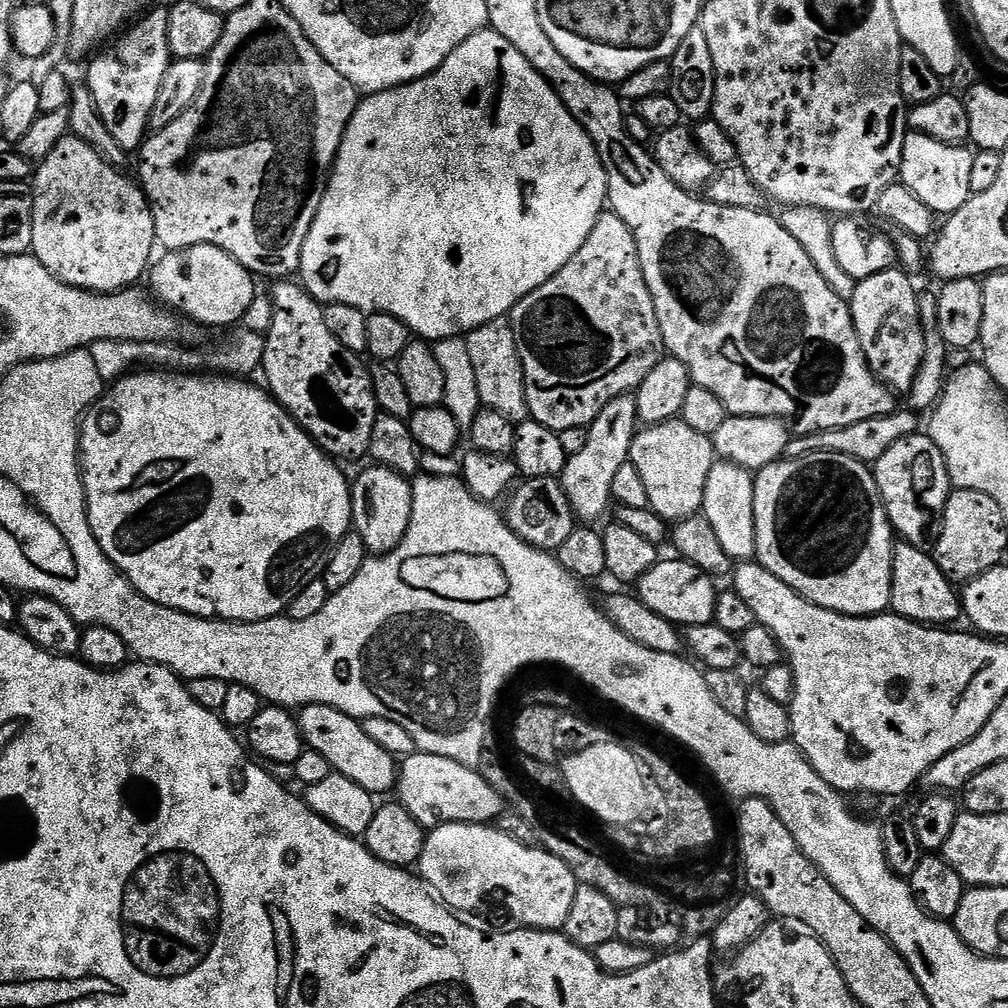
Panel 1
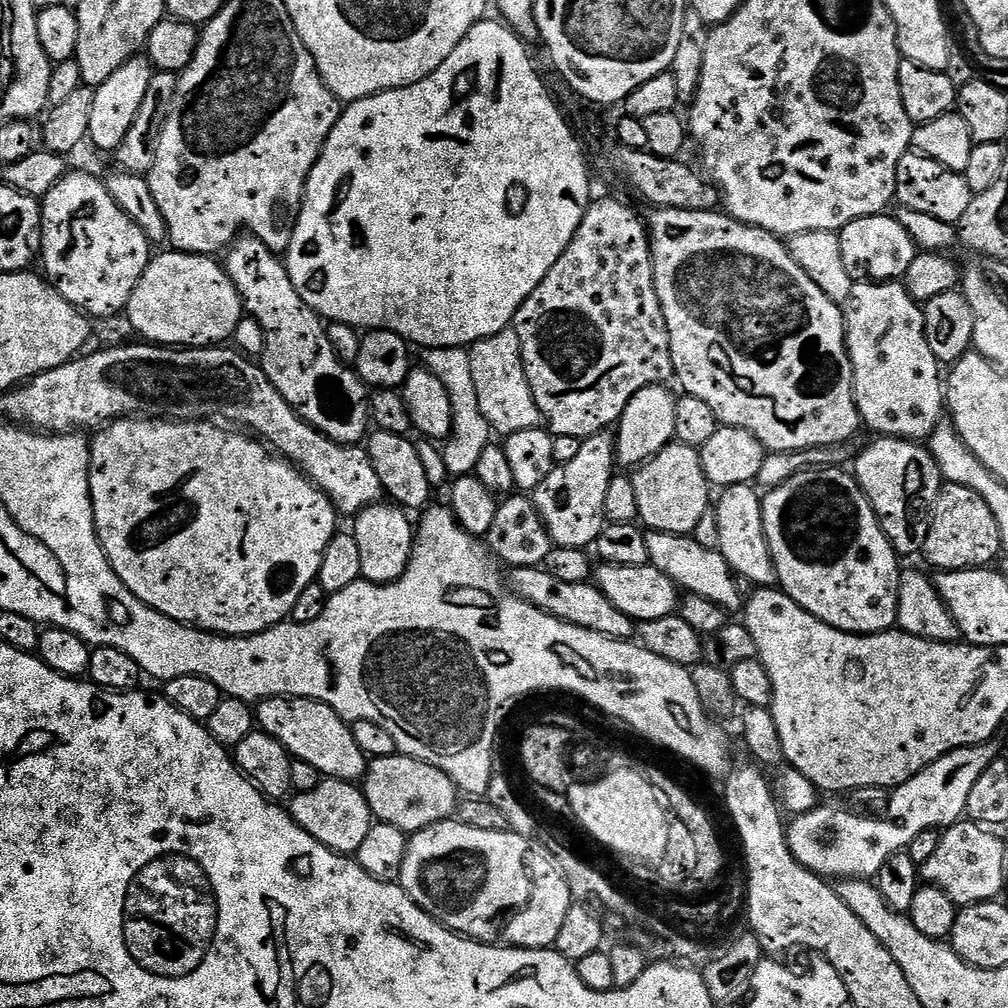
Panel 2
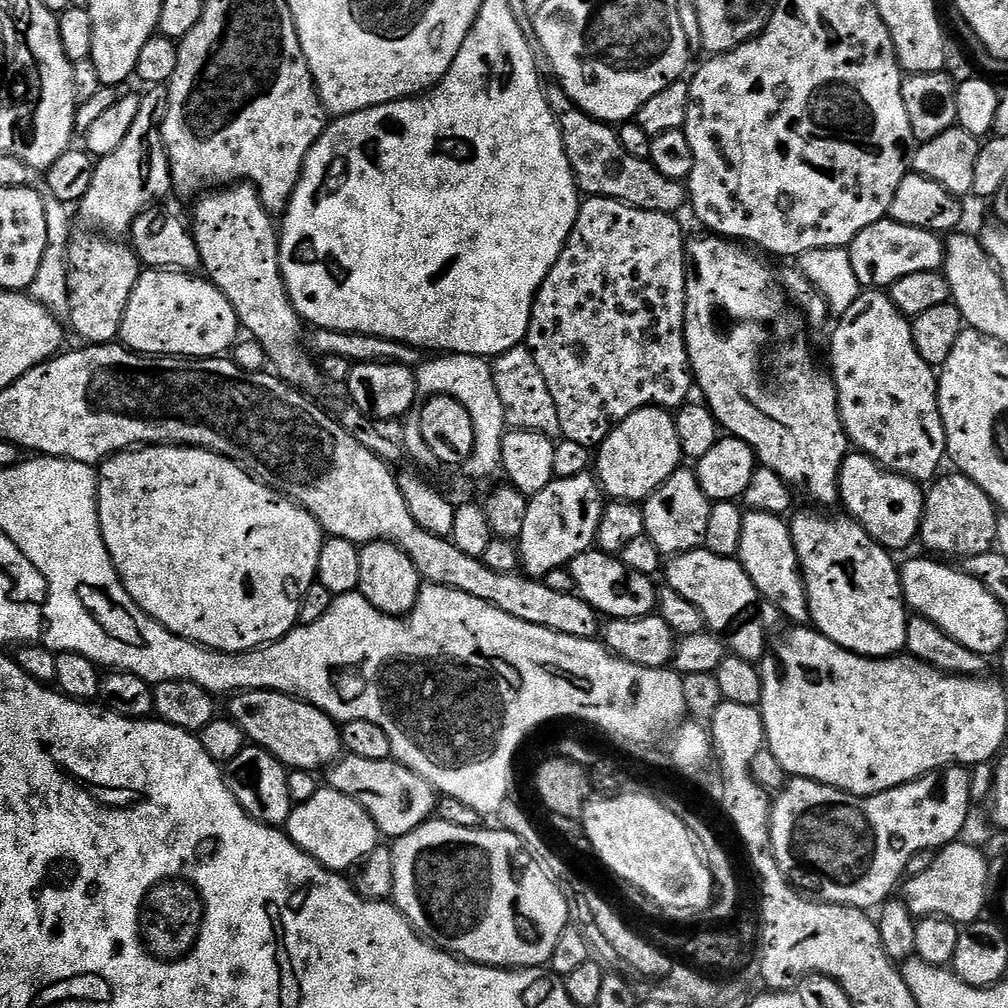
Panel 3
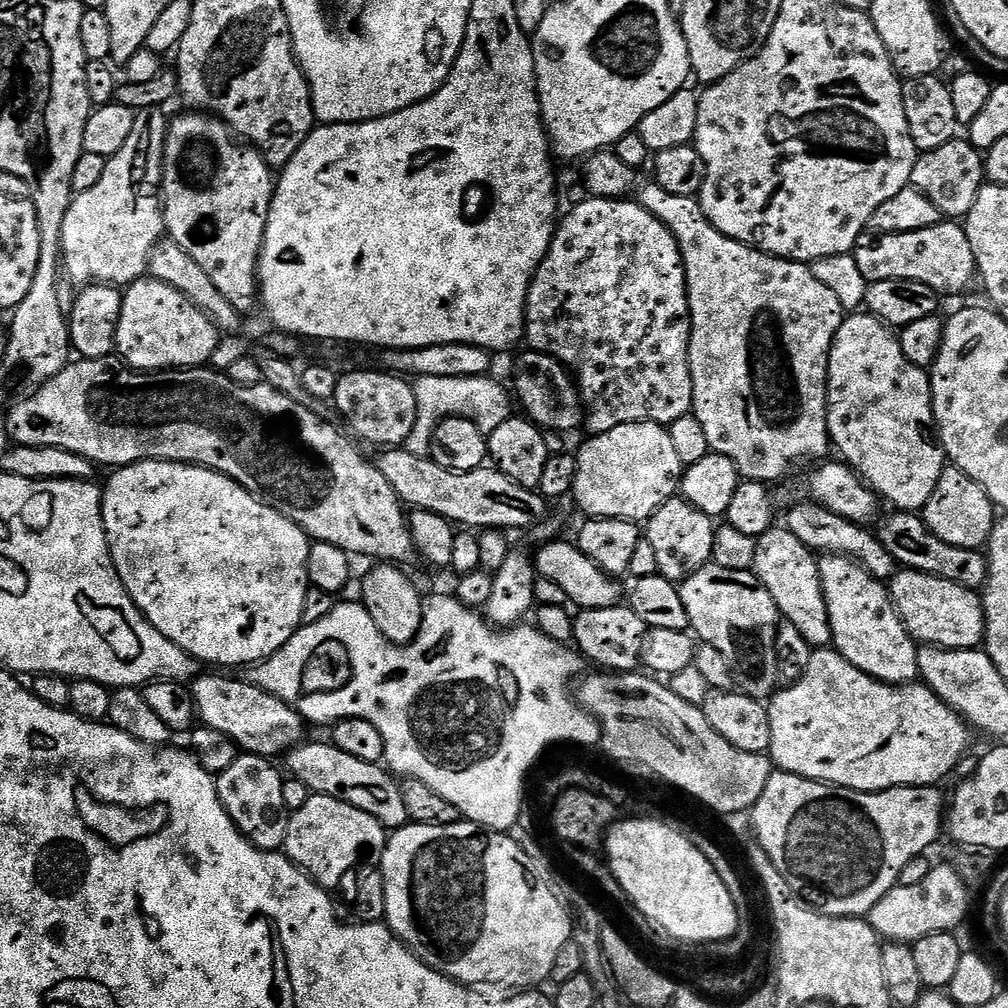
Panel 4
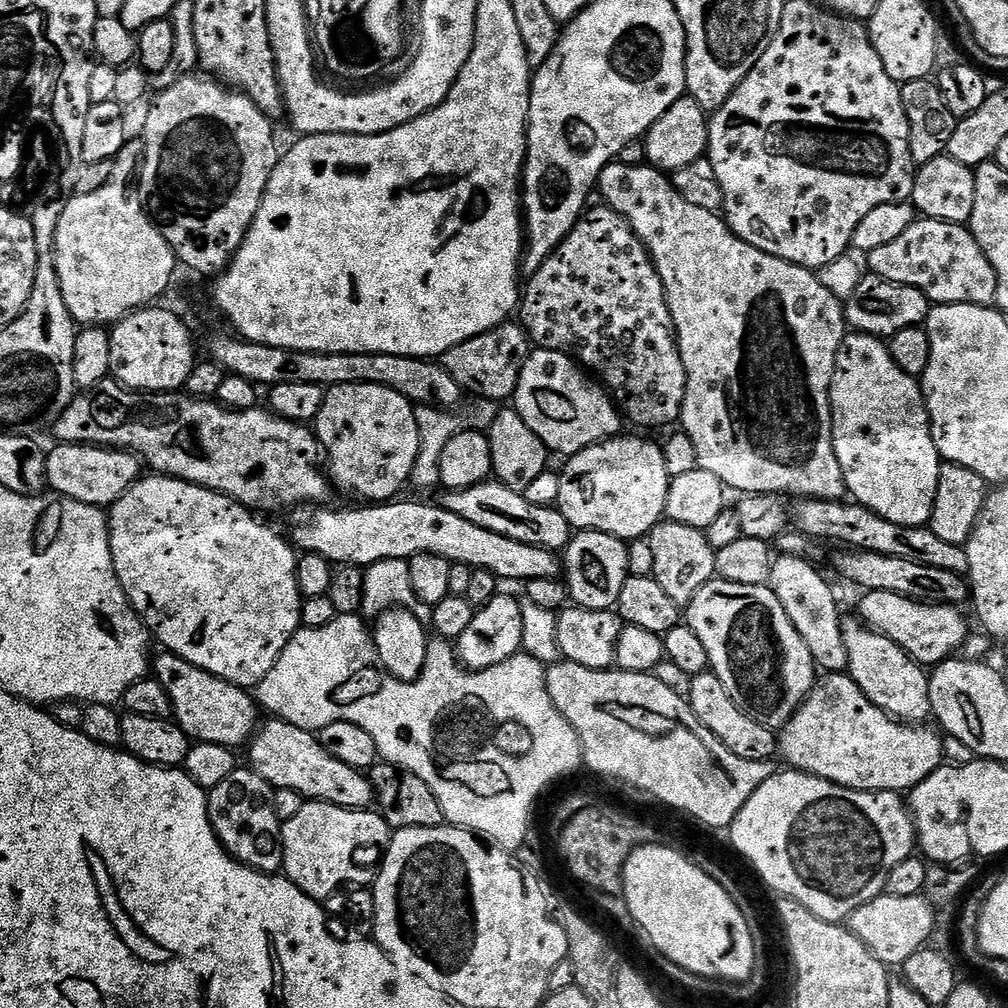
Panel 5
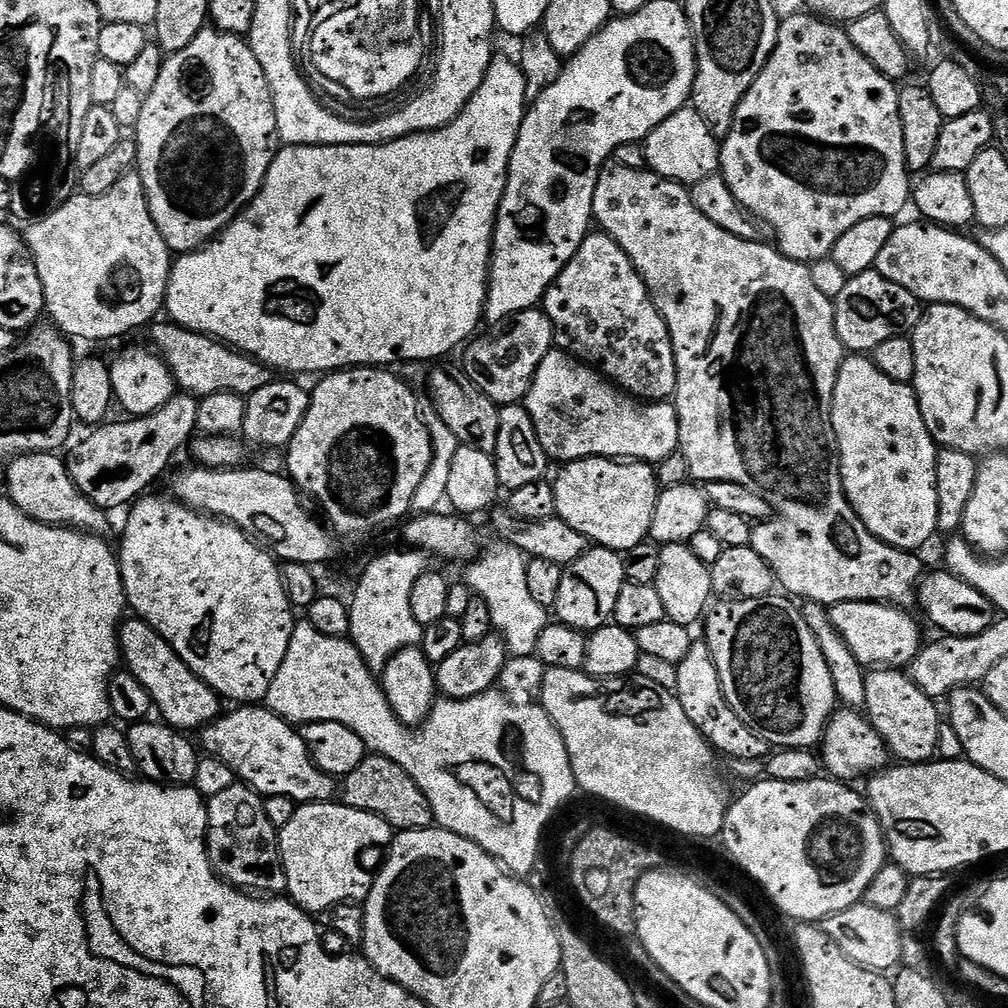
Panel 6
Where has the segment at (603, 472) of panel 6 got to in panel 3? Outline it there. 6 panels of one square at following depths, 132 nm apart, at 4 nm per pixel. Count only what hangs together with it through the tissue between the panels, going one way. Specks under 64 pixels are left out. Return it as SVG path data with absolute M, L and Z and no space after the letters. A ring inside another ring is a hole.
M653 406L630 414L600 443L594 456L594 475L605 497L643 502L681 464L675 415L667 408Z

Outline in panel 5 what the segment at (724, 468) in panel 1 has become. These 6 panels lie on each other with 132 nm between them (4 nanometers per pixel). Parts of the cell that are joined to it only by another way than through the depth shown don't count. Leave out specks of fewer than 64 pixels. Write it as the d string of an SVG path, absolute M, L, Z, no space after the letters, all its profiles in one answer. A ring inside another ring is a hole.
M777 555L772 562L770 586L774 594L778 594L782 610L786 610L790 622L794 622L794 630L802 634L802 642L806 642L806 650L810 650L817 669L825 673L847 673L848 655L846 642L842 638L842 615L840 604L836 601L836 592L824 581L823 574L804 559L803 555Z

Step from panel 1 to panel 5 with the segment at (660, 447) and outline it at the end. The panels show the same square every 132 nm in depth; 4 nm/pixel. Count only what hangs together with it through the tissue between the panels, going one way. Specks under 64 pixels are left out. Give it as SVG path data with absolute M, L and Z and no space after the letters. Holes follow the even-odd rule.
M667 518L655 524L646 539L654 553L652 577L666 590L669 598L674 598L681 606L686 606L716 576L716 549L710 546L707 535L694 526L682 526Z

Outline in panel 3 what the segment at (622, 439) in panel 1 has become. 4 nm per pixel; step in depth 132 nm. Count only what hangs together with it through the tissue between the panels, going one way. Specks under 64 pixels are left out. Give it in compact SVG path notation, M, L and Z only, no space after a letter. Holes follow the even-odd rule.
M591 471L580 472L570 478L554 479L546 490L531 497L526 510L526 522L522 522L522 534L518 537L518 564L523 575L542 578L550 570L568 568L574 557L589 551L595 545L600 519L604 513L605 501L602 489Z

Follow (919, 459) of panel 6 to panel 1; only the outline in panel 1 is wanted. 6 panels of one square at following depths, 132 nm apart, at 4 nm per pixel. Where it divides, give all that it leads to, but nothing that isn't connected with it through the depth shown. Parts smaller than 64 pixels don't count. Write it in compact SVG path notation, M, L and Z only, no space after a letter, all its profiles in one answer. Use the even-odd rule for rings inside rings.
M893 266L857 283L850 301L852 321L862 342L862 354L875 376L896 394L912 391L912 384L926 354L920 296L907 271Z

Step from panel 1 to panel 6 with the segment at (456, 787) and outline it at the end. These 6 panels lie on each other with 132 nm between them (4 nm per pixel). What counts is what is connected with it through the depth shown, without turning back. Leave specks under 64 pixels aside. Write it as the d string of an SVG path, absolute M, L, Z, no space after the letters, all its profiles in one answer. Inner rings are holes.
M236 706L233 712L225 711L215 720L213 724L208 724L205 728L199 729L198 744L207 755L218 758L234 770L237 781L247 784L261 796L281 796L296 801L301 804L326 804L337 795L338 784L331 776L327 776L319 766L310 758L308 747L303 735L288 721L278 714L274 714L266 706Z

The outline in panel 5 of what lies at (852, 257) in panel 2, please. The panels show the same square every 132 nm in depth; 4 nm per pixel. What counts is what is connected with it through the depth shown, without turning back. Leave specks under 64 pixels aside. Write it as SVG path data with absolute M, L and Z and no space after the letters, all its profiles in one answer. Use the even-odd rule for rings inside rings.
M918 218L899 238L887 246L867 253L866 268L871 275L881 276L895 284L921 288L933 305L991 305L996 298L994 266L982 254L978 242L965 225L941 220Z

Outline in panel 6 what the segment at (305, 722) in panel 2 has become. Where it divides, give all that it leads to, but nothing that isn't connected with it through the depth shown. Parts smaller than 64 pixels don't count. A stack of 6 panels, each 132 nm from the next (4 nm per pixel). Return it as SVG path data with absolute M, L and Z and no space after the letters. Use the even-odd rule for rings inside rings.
M128 618L120 627L120 654L123 667L150 693L155 711L160 712L159 719L171 728L179 728L185 734L195 733L213 724L222 715L222 697L172 649L170 642L158 634L142 619ZM132 619L132 620L131 620ZM193 731L193 732L192 732Z

